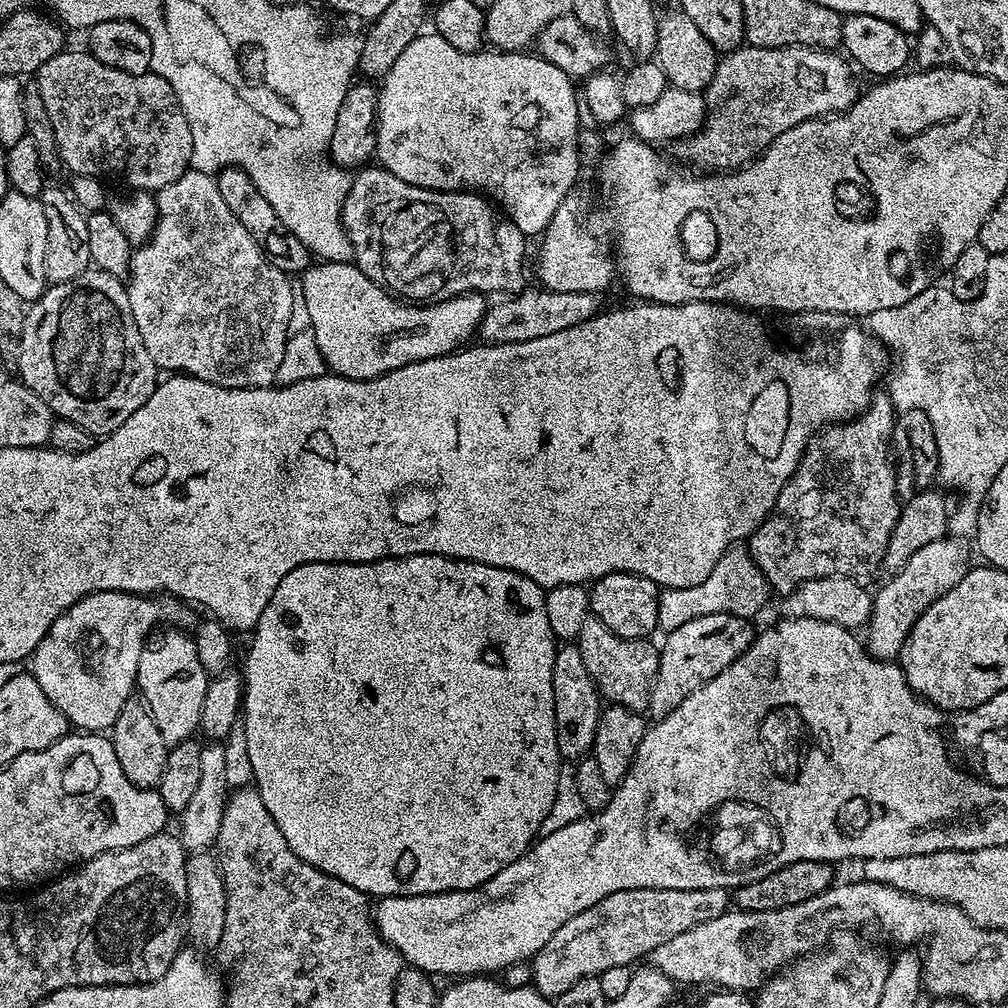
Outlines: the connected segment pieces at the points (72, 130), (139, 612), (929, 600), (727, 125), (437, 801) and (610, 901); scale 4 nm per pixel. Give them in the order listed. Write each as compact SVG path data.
M70 50L60 51L49 61L37 69L34 75L35 91L40 93L40 101L46 110L46 118L49 126L52 127L52 133L56 139L56 150L59 159L64 159L65 164L72 170L76 176L90 176L97 178L105 178L104 176L113 176L116 180L125 180L129 184L130 189L142 192L153 193L155 190L170 186L170 182L174 182L183 172L189 171L190 165L194 160L196 150L196 139L190 134L190 122L188 116L182 114L182 106L177 92L172 89L172 84L166 82L164 76L160 76L155 70L150 70L141 76L134 74L126 74L122 70L114 70L110 66L106 66L102 62L98 62L98 58L94 58L91 52L81 50L81 52L70 52Z
M92 592L74 602L74 606L67 608L52 623L50 630L30 657L31 675L35 676L42 690L54 702L54 706L62 710L73 729L83 730L88 734L111 729L120 717L122 706L128 703L136 688L138 654L142 654L142 646L153 629L161 622L179 626L184 630L193 627L192 616L184 608L187 607L175 598L157 598L152 594L135 592Z
M945 538L922 546L910 556L910 562L889 575L888 581L875 593L872 602L872 617L868 619L866 647L878 660L895 661L904 648L912 628L920 615L932 605L939 596L946 594L967 574L970 567L968 552L961 541L956 538Z
M741 46L719 61L710 86L703 93L706 115L703 129L679 145L688 160L697 160L704 170L735 170L756 159L772 141L786 130L807 120L819 120L847 112L856 101L858 87L852 77L854 68L843 55L823 48L753 48Z
M401 556L387 560L375 560L369 564L314 562L290 570L290 574L286 574L286 578L278 582L278 590L274 590L270 602L266 602L266 610L262 610L262 618L258 618L255 629L251 633L252 645L248 648L248 661L245 662L244 668L242 667L244 678L242 727L246 734L246 748L250 754L254 787L260 793L266 810L270 810L278 830L282 830L290 850L298 854L298 858L307 860L310 866L358 890L367 892L372 898L432 896L436 892L461 892L467 888L477 888L478 885L494 878L494 874L510 866L510 862L523 856L532 847L546 814L550 814L550 806L554 806L558 778L562 771L562 757L558 750L556 723L554 722L554 686L552 685L558 639L552 632L550 621L547 618L545 593L545 589L540 588L530 578L517 572L511 572L509 568L495 568L473 560L456 560L453 556Z
M634 888L628 890L618 890L602 898L598 902L594 902L594 906L590 906L586 910L582 910L578 914L574 914L574 918L567 920L564 925L558 930L554 930L554 938L550 938L550 942L546 942L546 946L542 946L542 950L538 950L538 954L532 957L530 961L530 967L532 967L532 980L537 992L542 993L549 998L555 998L561 996L565 990L570 990L570 986L574 986L574 982L578 982L582 978L590 978L591 976L602 975L606 970L610 970L610 966L629 966L633 963L632 960L636 960L640 955L651 953L652 949L657 948L662 942L666 942L674 936L674 934L680 934L682 930L688 930L690 926L698 926L702 922L707 920L716 920L721 916L723 912L729 911L730 908L730 896L725 889L722 888L699 888L698 890L674 890L673 888Z

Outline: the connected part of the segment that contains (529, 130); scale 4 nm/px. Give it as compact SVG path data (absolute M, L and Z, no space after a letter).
M421 34L410 46L403 50L394 66L383 76L376 97L376 151L375 159L379 167L385 168L390 174L402 178L402 182L410 182L414 186L435 188L438 192L453 190L479 190L485 197L491 198L502 209L503 215L513 220L518 230L525 238L539 237L548 228L550 218L554 218L554 210L573 191L576 175L582 169L580 151L576 145L576 137L582 131L580 124L580 108L576 105L578 88L574 85L573 77L567 76L558 66L548 60L543 60L538 54L528 56L524 52L497 52L495 50L481 50L478 52L463 52L454 50L446 38L435 34Z

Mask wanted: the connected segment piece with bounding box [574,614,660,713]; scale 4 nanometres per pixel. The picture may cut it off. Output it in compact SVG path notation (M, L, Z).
M587 615L582 628L574 639L580 648L582 662L590 670L596 688L609 705L630 708L633 712L643 713L648 702L648 692L652 689L654 678L660 669L660 654L657 645L643 640L624 640L614 634L594 615Z

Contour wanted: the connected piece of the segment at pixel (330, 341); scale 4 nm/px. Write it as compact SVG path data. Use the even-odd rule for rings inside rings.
M316 262L311 268L302 273L302 285L306 300L306 307L309 310L309 318L311 320L311 331L317 340L317 350L321 354L325 365L335 375L345 376L351 380L373 380L379 376L385 376L387 372L398 370L407 364L416 364L420 360L429 360L435 356L446 356L450 352L455 352L461 346L467 345L471 336L477 335L480 323L483 322L486 313L489 311L490 304L479 292L466 292L462 296L451 296L449 300L437 300L435 302L405 302L403 299L397 298L393 293L383 289L379 284L373 284L371 278L364 273L361 268L357 268L355 263L331 263Z

